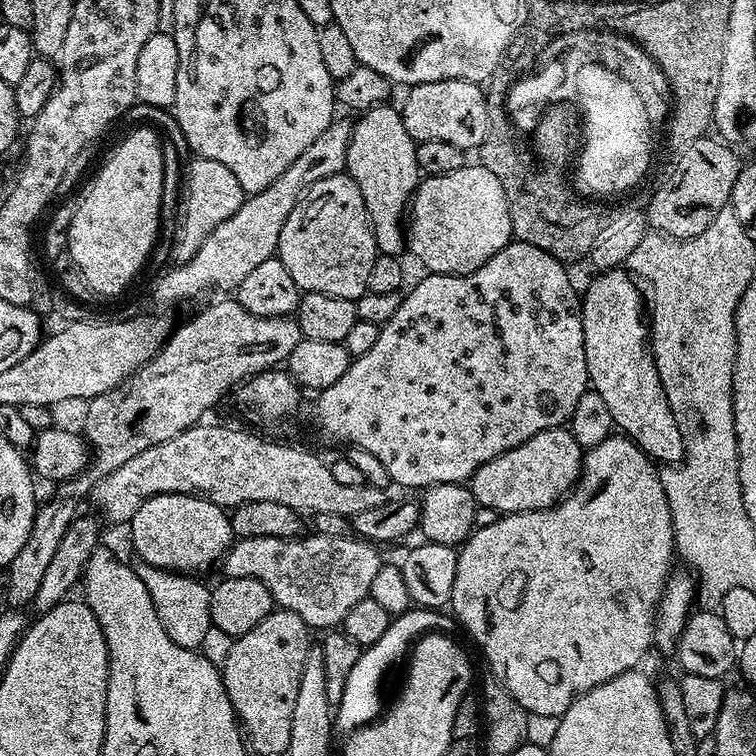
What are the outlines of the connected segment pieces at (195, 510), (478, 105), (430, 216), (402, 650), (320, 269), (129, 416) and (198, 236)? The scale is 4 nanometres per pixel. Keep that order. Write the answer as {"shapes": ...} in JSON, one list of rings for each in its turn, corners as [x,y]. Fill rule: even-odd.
{"shapes":[[[[158,494],[142,502],[142,506],[138,506],[130,521],[131,528],[133,548],[131,551],[148,562],[150,566],[163,568],[167,573],[200,574],[198,572],[206,571],[215,560],[216,563],[223,561],[225,552],[234,543],[229,513],[209,500],[203,500],[201,496]]],[[[439,80],[413,84],[407,89],[408,97],[402,103],[406,130],[419,142],[450,142],[465,150],[479,149],[488,133],[488,100],[479,83],[471,80]]],[[[465,166],[450,174],[424,176],[410,201],[406,248],[429,273],[461,276],[478,270],[513,239],[510,210],[502,182],[483,166]]],[[[412,606],[409,607],[408,611],[395,617],[389,623],[386,634],[382,634],[382,638],[378,638],[378,642],[367,645],[361,651],[358,663],[354,665],[354,670],[350,670],[350,678],[346,678],[346,690],[342,690],[342,702],[335,705],[334,708],[335,731],[347,734],[377,719],[382,712],[382,707],[380,708],[380,687],[384,684],[384,675],[400,659],[403,661],[409,655],[412,645],[420,637],[429,634],[452,634],[457,631],[457,628],[457,621],[451,615],[434,608]]],[[[347,174],[322,178],[304,192],[298,206],[290,210],[276,247],[276,256],[301,293],[317,292],[354,301],[368,291],[370,266],[374,266],[377,255],[362,190]]],[[[229,298],[229,300],[220,300],[217,304],[212,304],[209,308],[201,310],[197,316],[192,316],[180,329],[173,331],[165,340],[163,346],[160,347],[160,351],[152,357],[151,360],[145,362],[145,364],[138,369],[133,376],[128,376],[118,386],[114,386],[110,390],[106,390],[106,394],[98,394],[92,400],[87,401],[86,411],[82,416],[82,435],[90,445],[90,463],[87,468],[84,469],[80,475],[73,478],[73,480],[63,481],[60,485],[60,494],[66,500],[52,500],[48,504],[44,503],[37,509],[34,520],[34,526],[32,527],[31,534],[26,540],[26,546],[22,546],[22,549],[18,554],[14,554],[14,558],[9,560],[6,569],[6,583],[8,586],[8,594],[6,597],[7,603],[12,604],[11,607],[16,610],[23,609],[25,606],[31,605],[32,600],[35,598],[35,594],[38,593],[38,586],[41,585],[42,578],[45,577],[46,570],[49,569],[50,560],[55,555],[55,551],[58,550],[58,545],[62,542],[62,535],[66,534],[66,530],[72,525],[73,520],[76,517],[77,506],[82,503],[86,497],[91,493],[92,489],[100,483],[104,477],[109,476],[114,470],[118,470],[118,466],[122,466],[126,462],[130,462],[130,458],[134,458],[134,454],[142,454],[142,450],[146,450],[150,446],[158,446],[162,442],[166,442],[170,438],[174,438],[178,434],[182,434],[187,428],[192,428],[195,424],[201,423],[205,419],[204,416],[224,395],[231,393],[233,390],[240,387],[245,380],[249,380],[252,376],[257,376],[263,372],[271,372],[277,366],[283,365],[287,361],[288,356],[294,350],[294,346],[298,346],[298,342],[301,339],[300,327],[295,318],[289,318],[287,316],[275,316],[274,318],[266,318],[265,316],[259,316],[258,314],[250,314],[250,310],[246,310],[240,305],[240,301],[235,298]]],[[[192,158],[186,164],[186,183],[182,188],[182,199],[178,205],[176,222],[172,232],[172,261],[173,265],[185,264],[198,254],[202,242],[221,222],[226,222],[238,206],[246,198],[246,193],[238,183],[238,178],[222,162],[214,162],[210,158]]]]}

